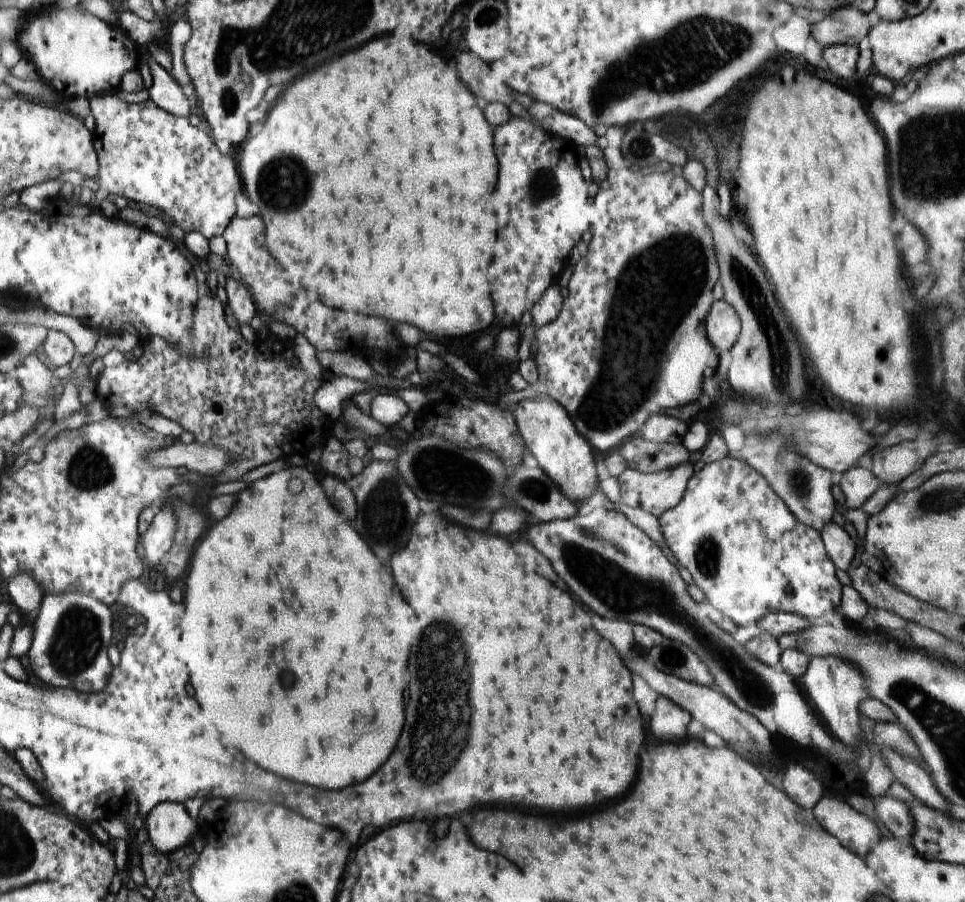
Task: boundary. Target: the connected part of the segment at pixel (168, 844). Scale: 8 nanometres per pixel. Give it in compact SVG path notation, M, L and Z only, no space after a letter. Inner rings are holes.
M172 802L158 803L145 821L150 842L161 853L169 853L191 843L199 829L184 804Z

